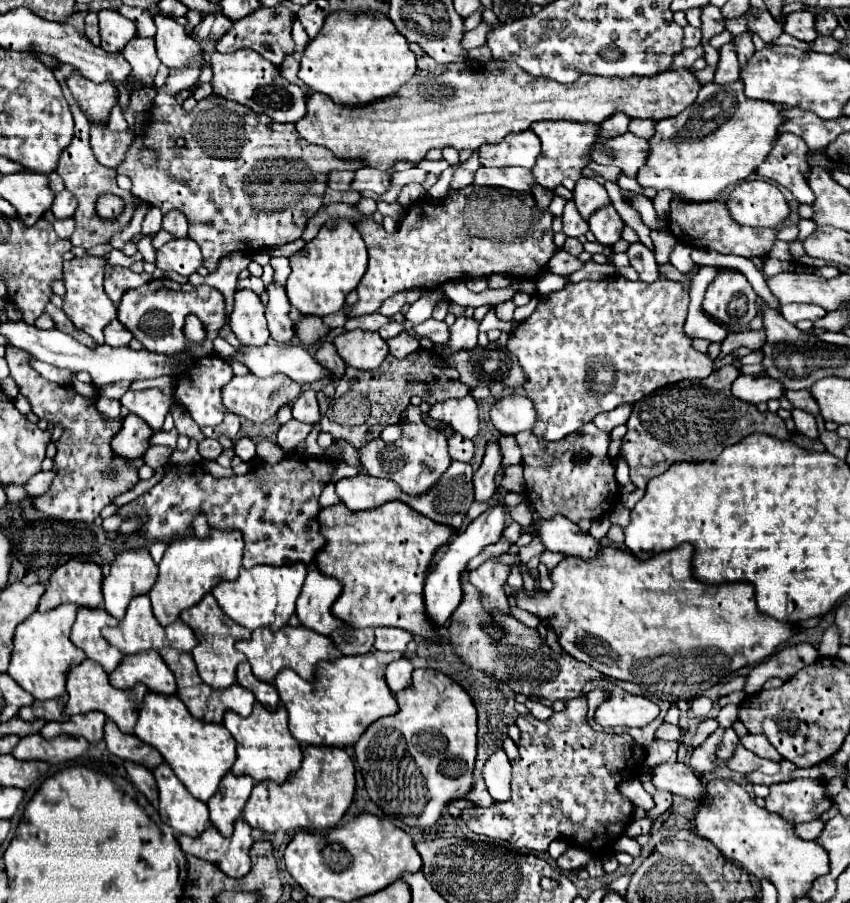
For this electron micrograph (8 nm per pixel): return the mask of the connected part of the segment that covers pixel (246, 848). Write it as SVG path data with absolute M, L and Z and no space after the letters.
M238 820L232 838L224 838L214 826L210 826L208 830L204 830L204 834L200 834L200 838L180 836L178 842L184 854L218 866L230 878L242 878L250 872L250 832L252 828L244 820Z

